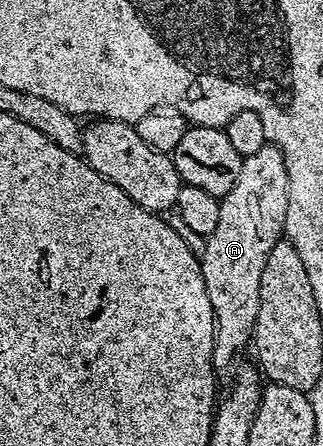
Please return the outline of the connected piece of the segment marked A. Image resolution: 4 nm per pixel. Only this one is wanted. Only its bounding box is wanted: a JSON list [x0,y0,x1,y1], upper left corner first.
[199,145,291,373]

